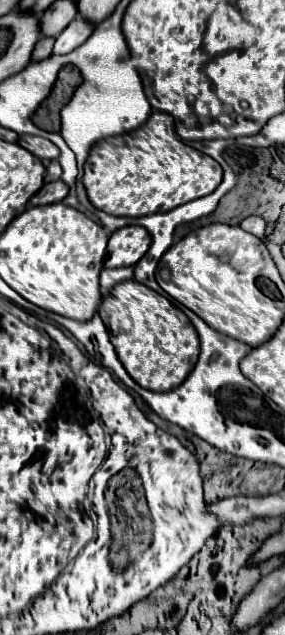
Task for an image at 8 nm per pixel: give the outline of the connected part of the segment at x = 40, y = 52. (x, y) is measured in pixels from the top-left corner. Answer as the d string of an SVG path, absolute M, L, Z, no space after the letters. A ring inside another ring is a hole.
M41 37L41 39L39 39L39 45L35 45L33 61L39 61L39 59L45 59L45 57L49 57L49 55L53 53L55 39L57 39L57 37Z

